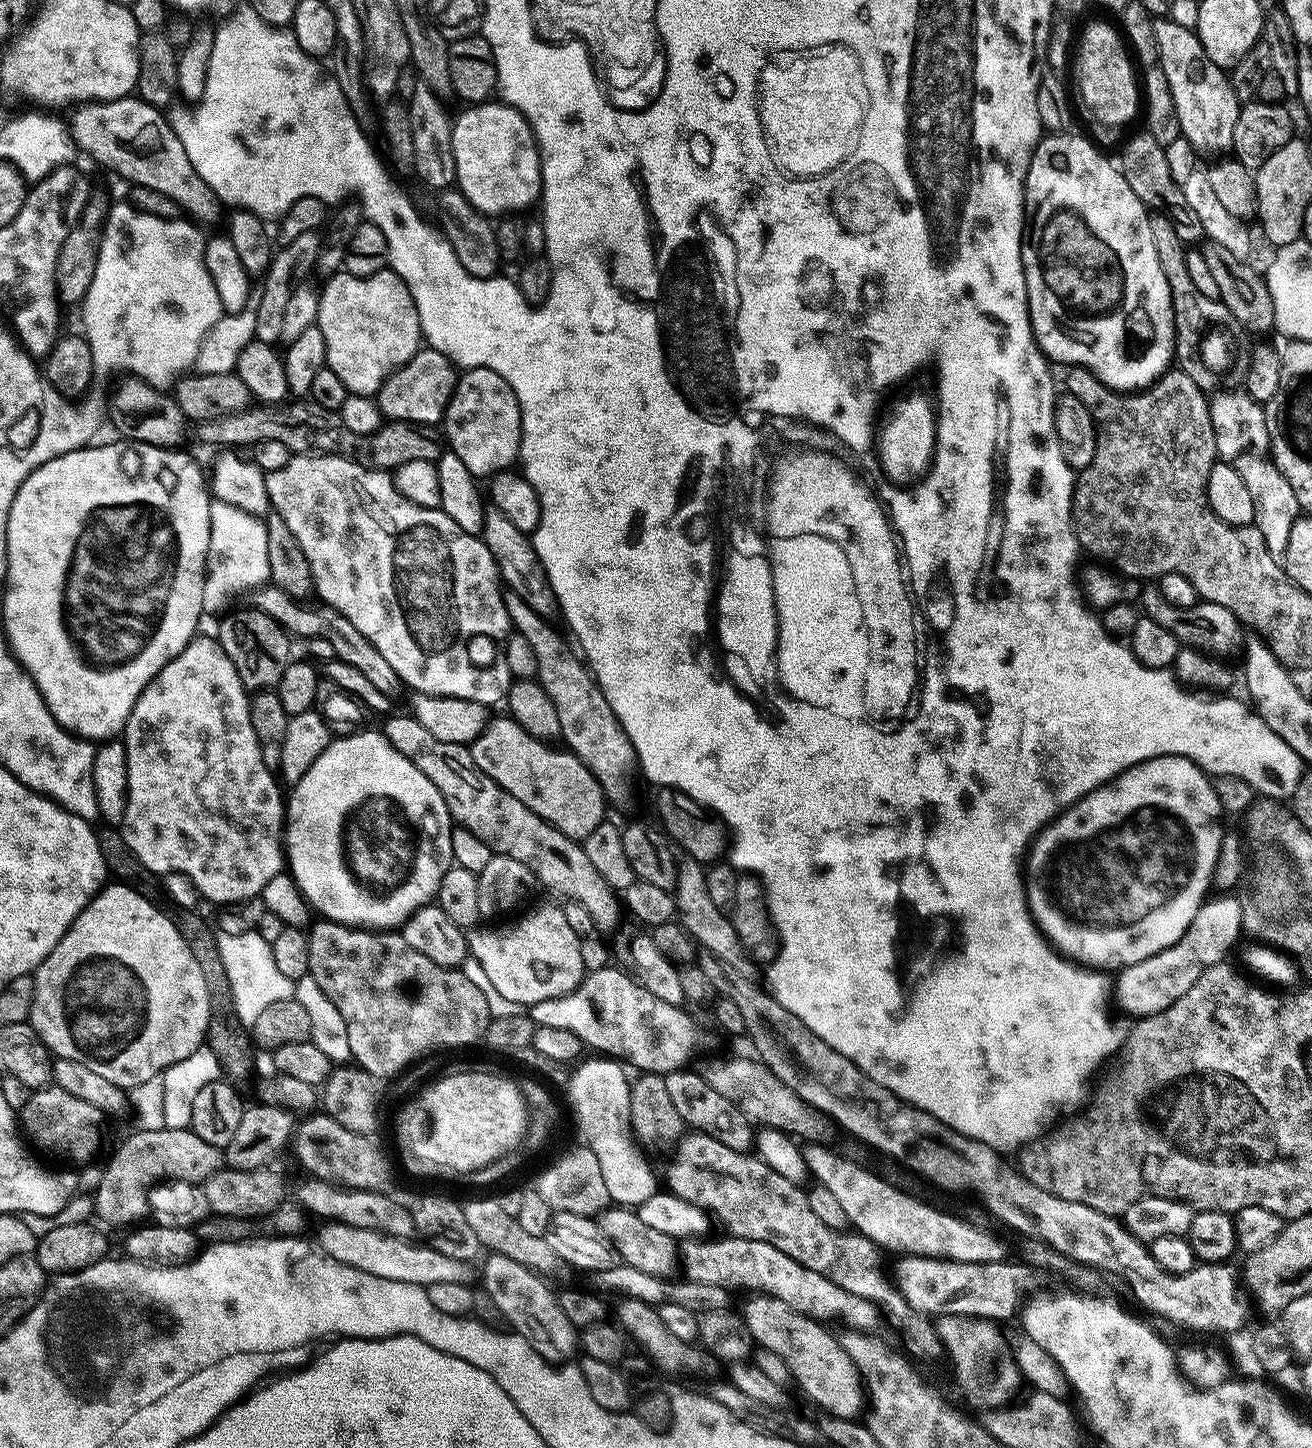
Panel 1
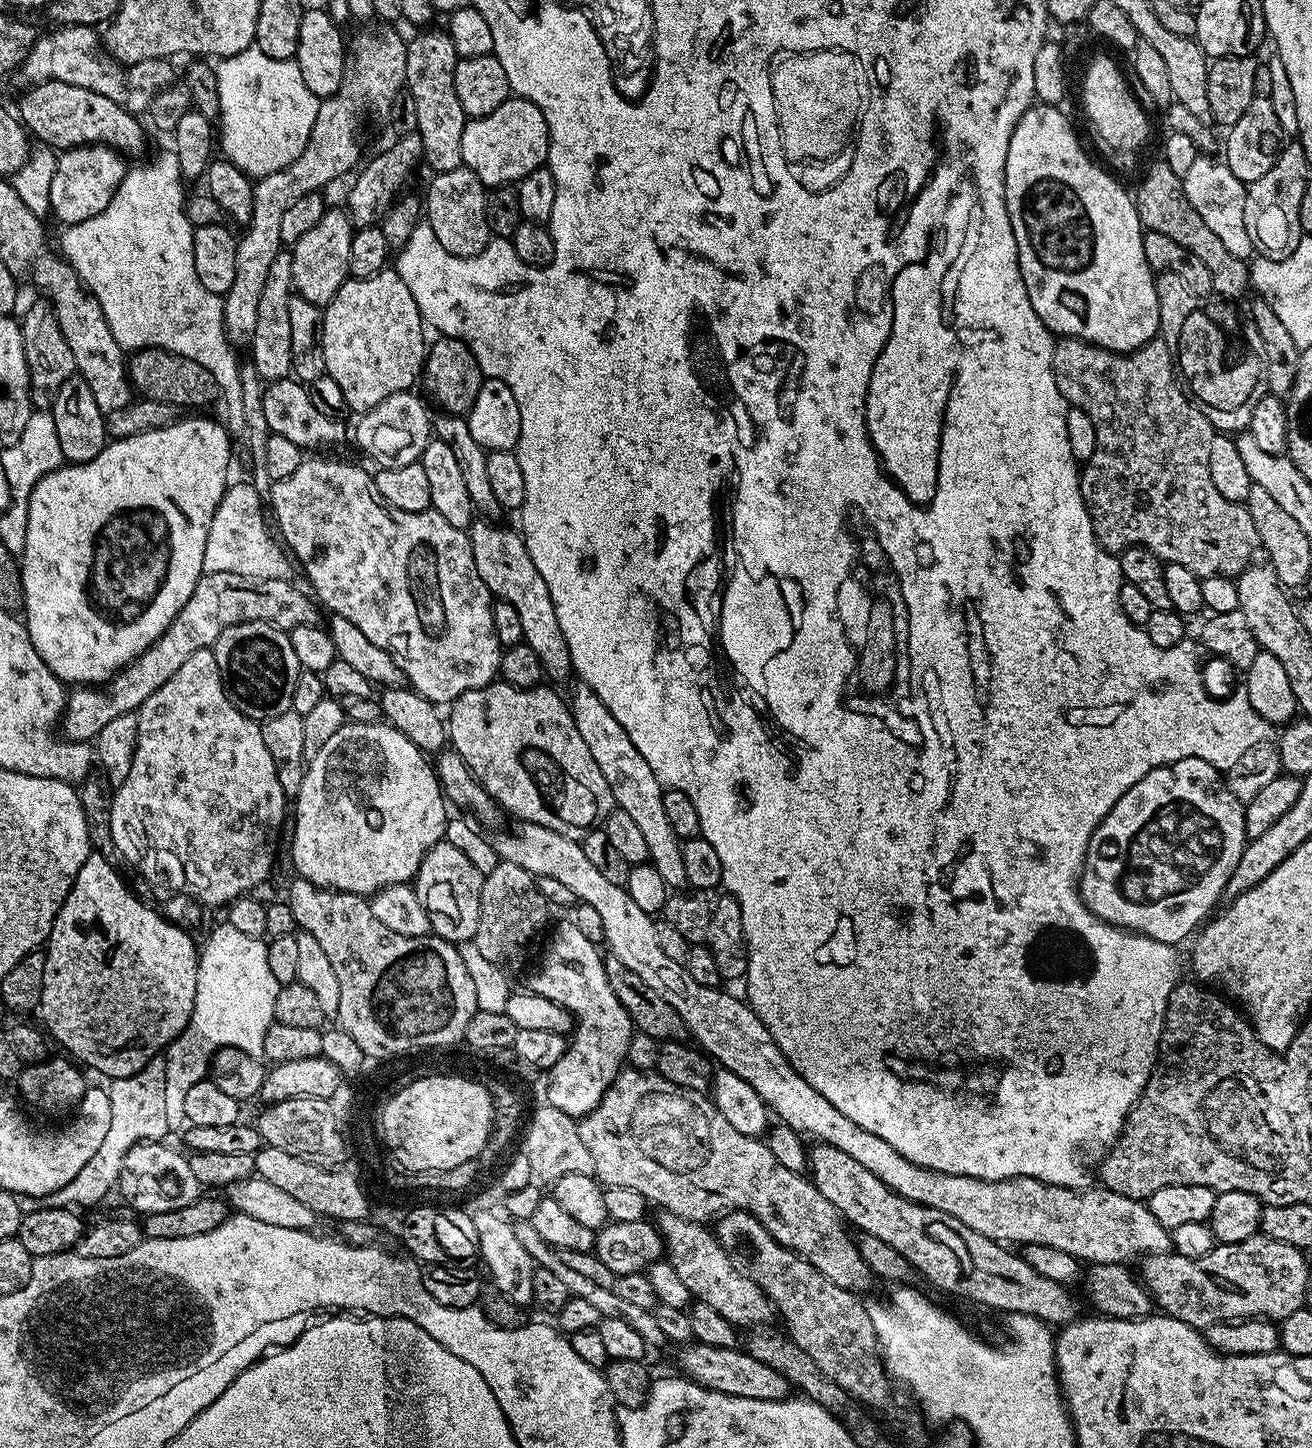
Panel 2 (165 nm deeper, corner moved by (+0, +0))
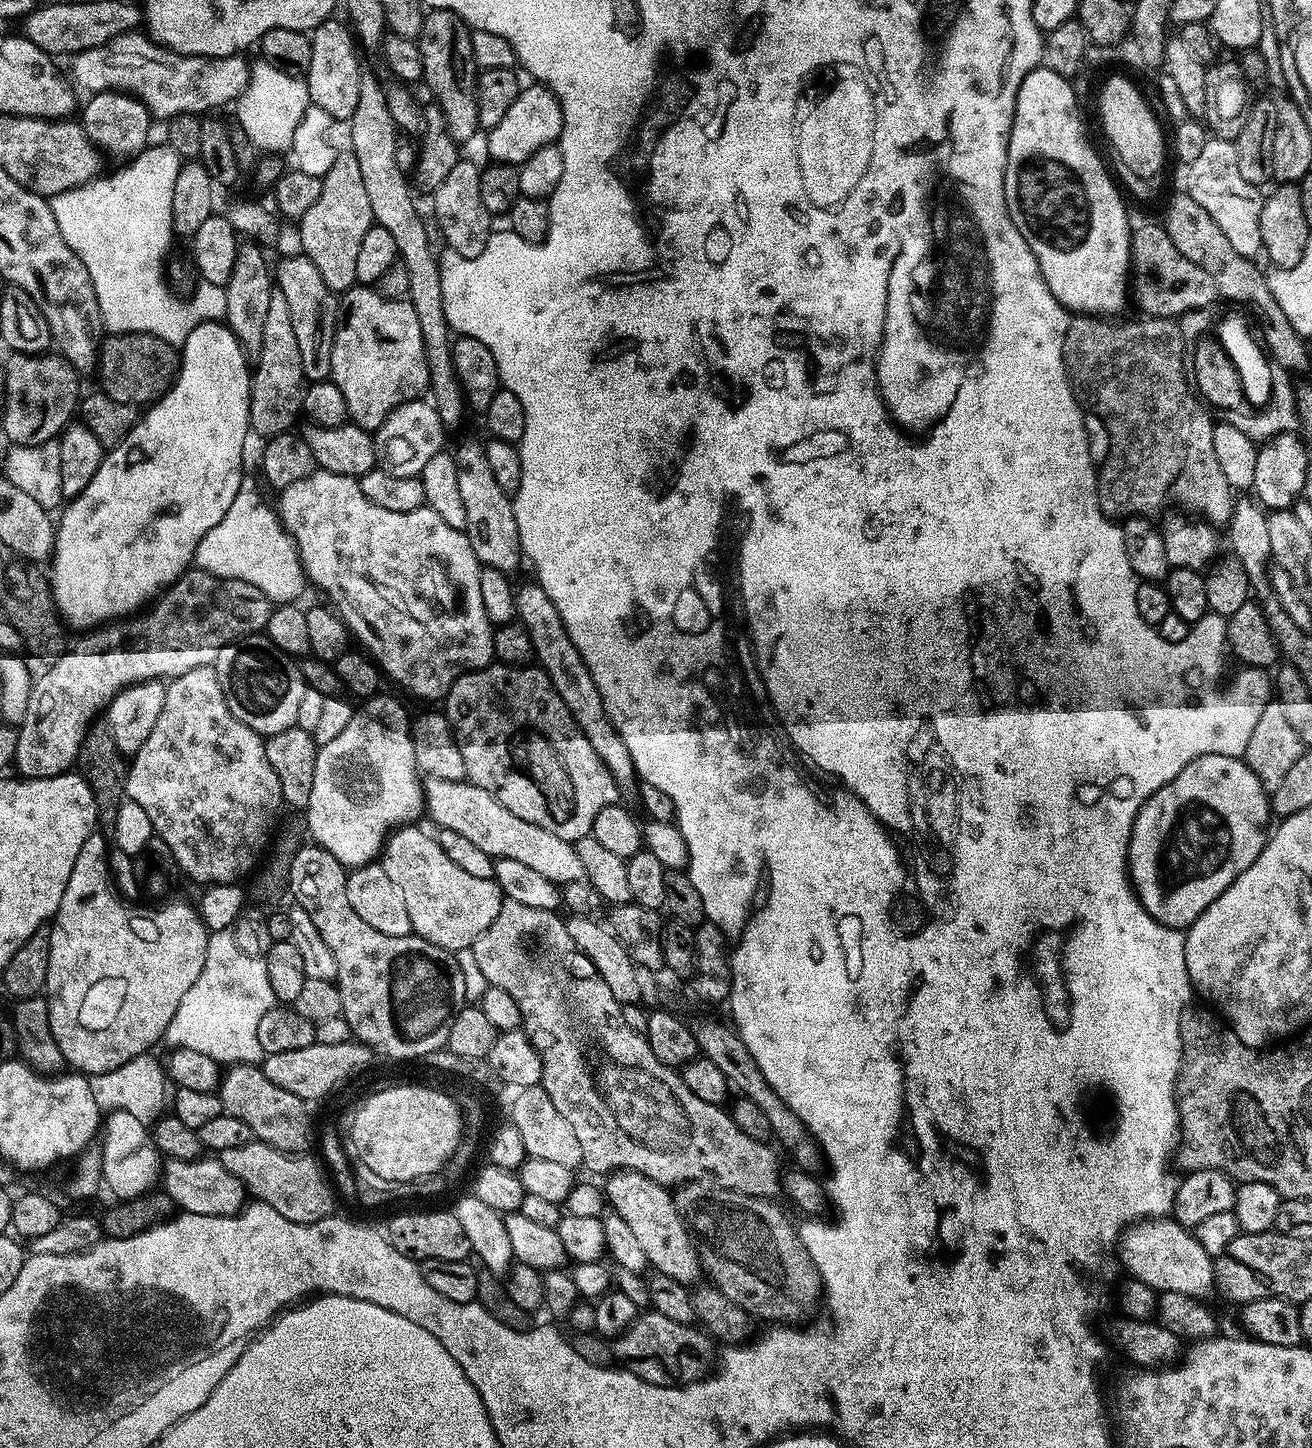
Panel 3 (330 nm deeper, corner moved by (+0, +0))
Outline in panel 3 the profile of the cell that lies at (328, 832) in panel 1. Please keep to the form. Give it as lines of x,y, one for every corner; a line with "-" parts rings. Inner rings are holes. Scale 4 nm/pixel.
377,694
371,698
365,699
364,704
353,711
350,723
346,726
346,730
342,730
342,734
338,734
338,738
334,738
331,742
319,745
316,754
316,765
314,766
314,786
310,790
310,802
306,809
306,823
308,826
308,836
315,843
321,844
326,850
330,850
330,854
334,854
334,858
338,858
338,862
343,864
345,869
351,870
360,868
364,864
373,863
381,855
384,842
388,839
390,833
401,827
411,825
419,816
425,815
424,806
424,785
421,777
418,775
416,759
414,758
414,742
412,741
412,720
408,712
404,709
404,704
400,700
395,700
392,696
384,696
385,694

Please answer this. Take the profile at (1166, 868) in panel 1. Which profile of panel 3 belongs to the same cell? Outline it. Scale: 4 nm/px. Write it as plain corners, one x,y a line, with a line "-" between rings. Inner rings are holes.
1206,754
1194,758
1194,762
1190,762
1184,767
1182,774
1178,774
1166,786
1159,788
1142,806
1140,813
1136,815
1136,821
1132,827
1132,838
1128,847
1128,874
1136,896
1140,899
1140,905
1158,922
1162,922
1171,928
1187,929
1189,924
1193,924
1205,912
1210,906
1210,902
1217,900
1256,861
1257,852
1262,851
1265,844
1268,843
1270,835
1268,816
1270,817
1269,789
1265,788
1264,783
1254,774
1254,770
1250,770
1250,766
1245,764
1241,757

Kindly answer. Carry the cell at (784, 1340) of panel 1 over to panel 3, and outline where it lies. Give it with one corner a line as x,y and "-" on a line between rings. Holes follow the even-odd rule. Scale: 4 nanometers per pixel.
617,1170
605,1180
608,1181
602,1184
602,1191
611,1211
622,1217
634,1233
634,1239
638,1246
642,1246
649,1265
678,1282
695,1285
701,1279
702,1265
695,1239
676,1208
673,1193
641,1172

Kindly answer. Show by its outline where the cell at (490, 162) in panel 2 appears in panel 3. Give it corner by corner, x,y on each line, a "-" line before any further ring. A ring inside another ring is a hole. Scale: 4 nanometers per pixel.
535,82
521,87
520,93
514,98
510,110
506,110
498,126
487,129
488,152
497,164
518,166
534,154
542,146
559,141
562,128
562,112
556,96
550,89

